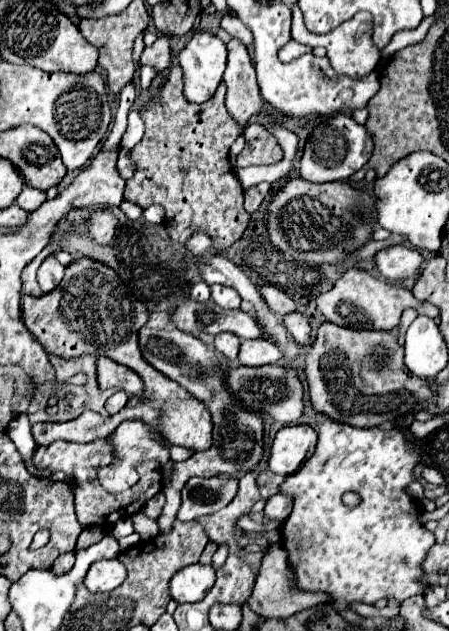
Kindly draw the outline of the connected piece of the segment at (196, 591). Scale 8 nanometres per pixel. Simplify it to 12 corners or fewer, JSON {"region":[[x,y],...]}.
{"region":[[189,565],[171,579],[177,603],[201,601],[215,583],[211,565]]}

